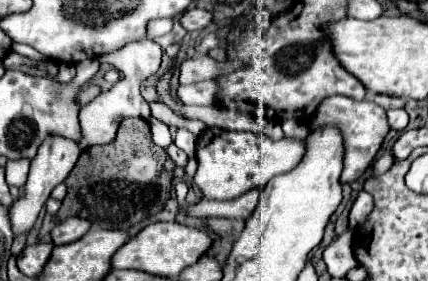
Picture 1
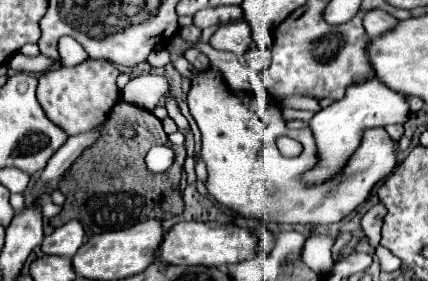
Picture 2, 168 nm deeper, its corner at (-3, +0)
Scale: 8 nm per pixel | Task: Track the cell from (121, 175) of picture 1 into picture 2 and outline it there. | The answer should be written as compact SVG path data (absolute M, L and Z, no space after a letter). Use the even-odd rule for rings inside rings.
M120 100L108 114L100 140L94 142L94 146L86 148L80 158L70 166L70 170L60 178L58 188L62 194L66 192L66 202L62 212L52 218L50 224L58 228L68 220L78 220L90 236L90 232L98 234L108 230L120 230L148 218L166 220L172 218L174 212L176 216L182 214L184 200L180 194L180 174L186 150L176 148L176 162L168 172L152 174L144 164L144 156L152 144L170 144L166 132L162 130L162 122L150 110ZM124 122L130 122L138 132L132 142L126 142L120 136L120 128Z

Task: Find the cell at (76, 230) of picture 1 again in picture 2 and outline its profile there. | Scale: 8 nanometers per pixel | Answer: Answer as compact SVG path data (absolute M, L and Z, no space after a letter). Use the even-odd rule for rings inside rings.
M70 220L64 226L56 228L50 236L46 236L40 250L46 256L68 256L68 258L72 258L82 244L84 244L84 228L78 220Z

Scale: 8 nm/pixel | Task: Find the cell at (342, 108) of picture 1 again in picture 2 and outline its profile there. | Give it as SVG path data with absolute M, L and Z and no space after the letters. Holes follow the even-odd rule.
M192 50L188 52L190 62L196 66L196 76L192 80L192 88L188 94L188 106L192 116L196 118L200 130L202 130L202 160L206 162L208 168L208 182L206 188L210 192L210 196L224 208L244 216L244 218L258 218L264 222L288 222L288 224L332 224L332 222L340 222L342 218L346 218L350 212L354 212L372 192L372 188L386 180L394 168L396 168L396 148L392 138L386 134L384 128L376 128L376 130L368 130L364 132L362 144L358 146L358 150L348 158L344 170L340 172L340 176L334 176L332 180L324 180L324 182L302 182L302 174L306 174L308 170L312 170L318 162L318 152L316 152L316 144L314 138L310 134L310 128L304 130L290 130L282 118L280 108L276 106L254 106L254 104L246 104L246 100L238 98L228 84L222 80L218 70L212 70L208 66L206 56L202 56L200 52ZM280 136L288 136L298 140L304 150L300 156L296 158L286 158L278 152L276 148L276 140Z

